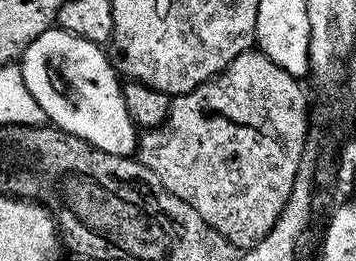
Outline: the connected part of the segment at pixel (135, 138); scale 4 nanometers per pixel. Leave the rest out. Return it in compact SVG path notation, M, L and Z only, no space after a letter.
M61 29L40 33L40 37L36 37L32 45L28 45L20 60L24 85L28 85L28 93L36 97L36 105L44 109L47 120L53 126L67 131L69 135L88 141L96 149L104 149L104 153L130 157L135 154L140 135L133 121L128 117L119 72L111 56L109 54L106 56L102 51L105 50L99 44L88 41L84 37L76 37Z

